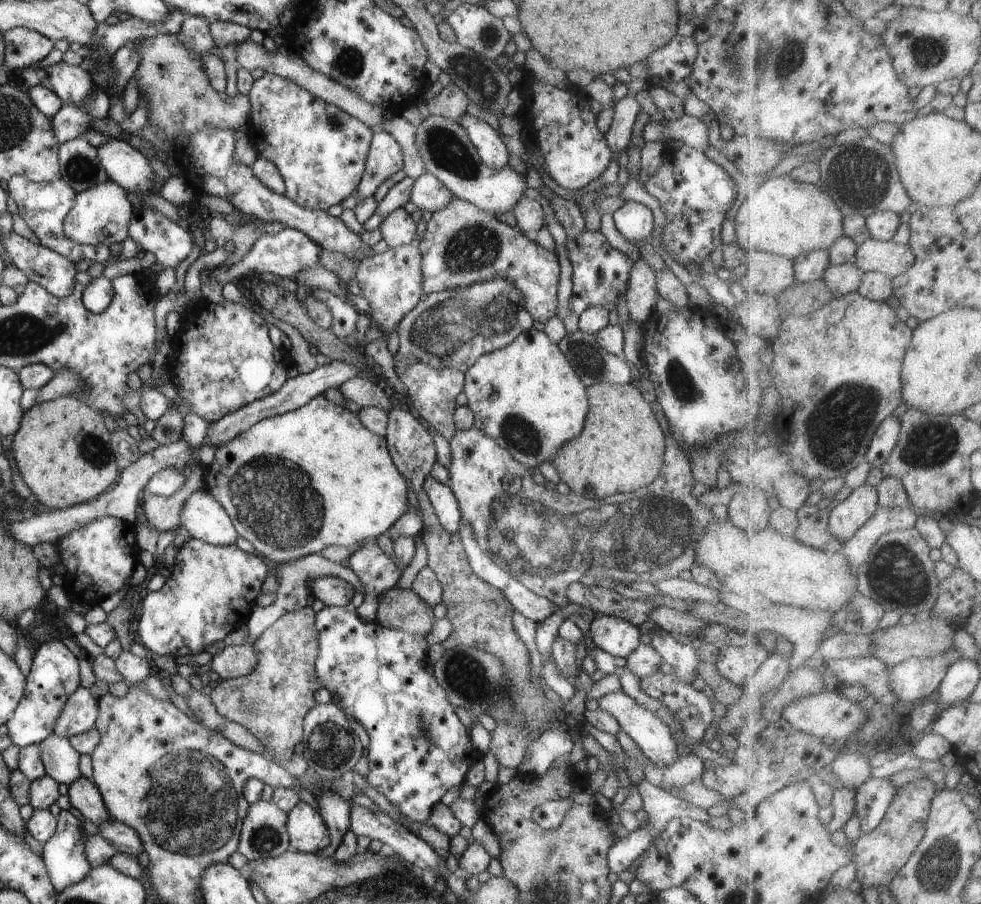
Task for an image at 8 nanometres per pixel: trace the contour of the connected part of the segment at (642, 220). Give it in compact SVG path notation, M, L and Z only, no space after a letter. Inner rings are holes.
M627 201L620 206L612 218L618 232L628 242L650 240L654 217L649 207L636 201Z

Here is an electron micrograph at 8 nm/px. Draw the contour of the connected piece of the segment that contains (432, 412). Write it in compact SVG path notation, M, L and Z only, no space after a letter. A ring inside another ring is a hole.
M395 362L394 370L402 384L408 388L407 407L410 408L424 423L433 431L441 434L448 441L454 436L455 427L453 416L458 406L456 396L463 391L465 373L456 369L435 369L423 362L406 364L406 362Z

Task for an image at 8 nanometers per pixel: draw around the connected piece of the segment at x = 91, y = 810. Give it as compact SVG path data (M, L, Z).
M81 776L70 785L68 796L73 810L87 821L101 825L104 821L112 820L110 811L92 780Z

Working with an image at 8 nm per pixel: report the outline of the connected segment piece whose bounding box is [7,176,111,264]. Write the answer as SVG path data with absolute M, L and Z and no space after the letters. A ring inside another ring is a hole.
M13 176L8 181L8 196L11 196L18 207L18 214L26 221L26 224L34 231L40 240L40 244L65 256L74 264L80 260L88 262L106 263L111 257L109 247L97 245L81 245L67 237L63 229L65 216L74 206L75 190L62 178L49 183L35 183L21 176Z

